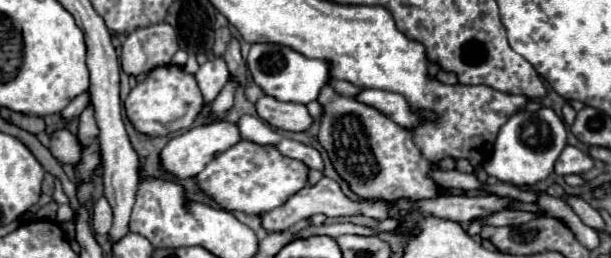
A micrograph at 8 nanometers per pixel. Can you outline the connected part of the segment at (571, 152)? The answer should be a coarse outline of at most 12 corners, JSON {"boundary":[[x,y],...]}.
{"boundary":[[567,145],[557,159],[555,173],[581,175],[593,159]]}

